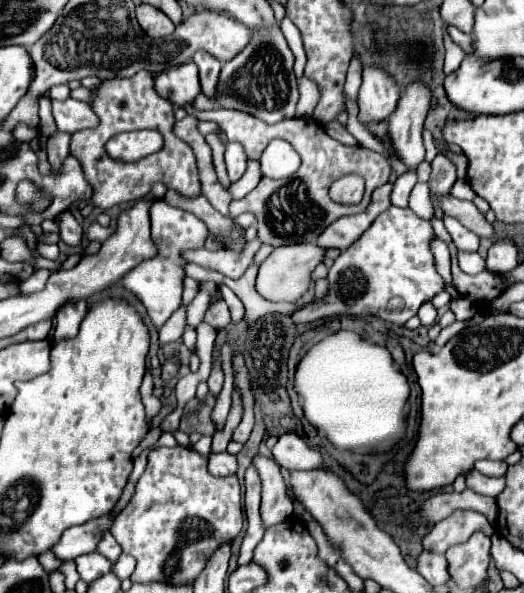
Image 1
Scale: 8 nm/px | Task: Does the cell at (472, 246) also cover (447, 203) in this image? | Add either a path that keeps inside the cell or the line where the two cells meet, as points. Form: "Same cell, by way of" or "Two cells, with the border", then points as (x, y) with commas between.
Two cells, with the border (444, 213), (453, 216), (454, 218), (456, 218), (456, 220), (459, 220), (468, 230), (475, 232), (481, 239)

